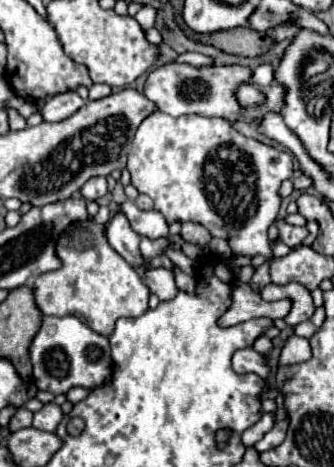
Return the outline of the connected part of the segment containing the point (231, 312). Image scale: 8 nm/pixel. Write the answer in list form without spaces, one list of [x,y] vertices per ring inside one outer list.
[[[237,282],[233,286],[233,306],[219,318],[221,326],[235,326],[251,318],[285,318],[291,310],[291,300],[265,302],[259,292],[251,290],[249,284]]]

